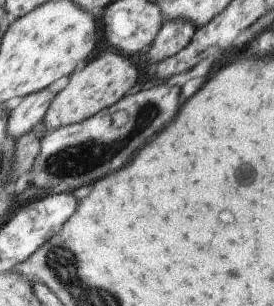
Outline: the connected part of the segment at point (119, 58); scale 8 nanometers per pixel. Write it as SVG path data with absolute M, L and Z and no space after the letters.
M105 52L85 64L82 71L71 75L65 87L55 94L42 117L46 132L79 123L102 110L110 109L136 82L137 69L120 52Z

